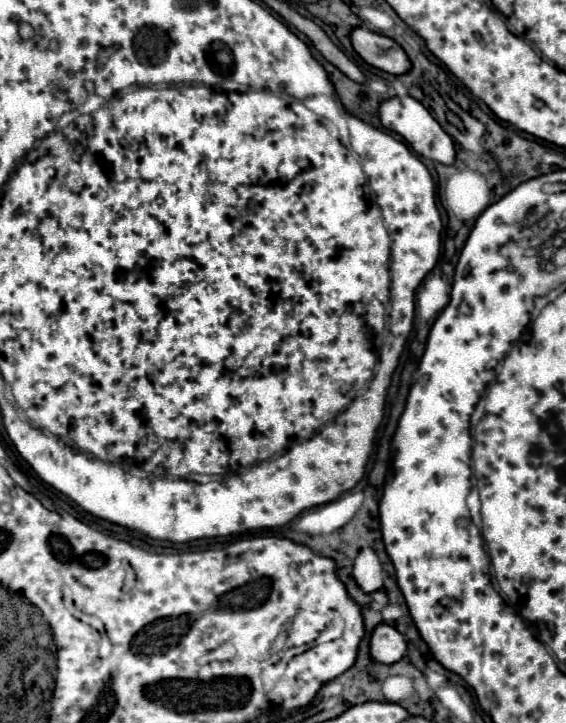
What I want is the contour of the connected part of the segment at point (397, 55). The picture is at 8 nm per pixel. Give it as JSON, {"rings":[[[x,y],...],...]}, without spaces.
{"rings":[[[357,26],[351,30],[351,44],[367,64],[379,70],[385,70],[389,74],[405,74],[411,68],[411,62],[403,48],[383,34]]]}

